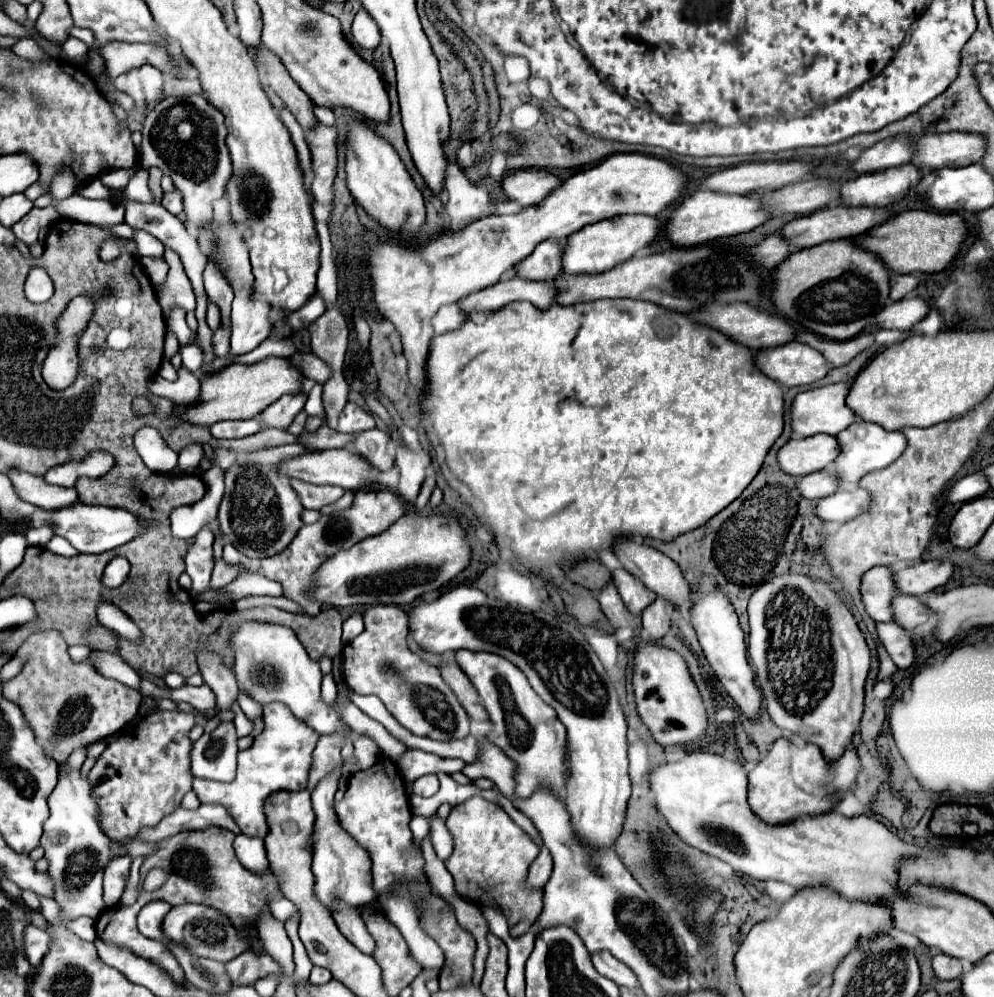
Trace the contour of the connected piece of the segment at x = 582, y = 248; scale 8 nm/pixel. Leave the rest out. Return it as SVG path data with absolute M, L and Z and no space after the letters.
M644 214L619 215L615 219L605 219L587 225L567 239L567 245L563 249L563 273L565 275L599 273L617 267L619 263L631 259L639 249L653 243L659 231L661 231L661 221L657 217Z

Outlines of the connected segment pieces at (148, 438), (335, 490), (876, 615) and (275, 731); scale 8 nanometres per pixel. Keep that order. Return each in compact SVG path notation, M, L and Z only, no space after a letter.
M143 427L134 435L134 447L143 463L155 473L169 473L177 467L177 453L171 451L153 427Z
M291 479L291 487L297 491L297 495L299 495L305 509L319 509L323 505L335 503L343 495L341 487L311 485L311 483L303 483L301 479Z
M873 567L863 575L861 595L867 613L875 621L893 621L891 619L891 599L895 597L895 581L891 567Z
M269 703L263 707L263 731L255 737L253 745L245 751L239 751L237 777L231 783L219 783L209 779L193 779L193 791L201 803L221 803L227 807L235 823L241 827L241 833L251 837L267 835L265 819L265 801L271 793L277 791L301 791L307 787L307 775L311 769L311 753L319 735L307 727L301 719L291 715L281 703Z

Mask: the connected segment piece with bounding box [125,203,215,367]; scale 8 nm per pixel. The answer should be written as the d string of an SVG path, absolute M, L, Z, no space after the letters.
M127 203L125 209L127 209L127 211L125 211L125 223L127 223L127 225L137 227L137 229L143 229L143 231L151 233L153 237L157 237L165 247L171 247L171 249L179 251L179 257L181 257L181 261L183 261L183 265L185 265L185 271L187 271L187 277L191 279L193 291L195 291L195 295L197 295L197 309L195 309L195 317L197 317L197 321L199 321L197 345L199 345L199 349L201 349L203 355L205 355L203 367L207 367L207 363L211 363L211 361L215 359L215 355L213 355L213 347L211 347L211 335L213 335L213 331L211 331L211 329L207 327L207 323L205 323L205 313L207 313L207 303L209 303L209 301L207 301L207 295L205 295L205 289L203 289L203 277L201 277L201 273L203 273L203 269L205 269L205 265L207 265L205 253L199 249L197 239L187 233L183 221L179 221L175 215L171 215L163 205L159 205L159 203L155 203L155 205Z

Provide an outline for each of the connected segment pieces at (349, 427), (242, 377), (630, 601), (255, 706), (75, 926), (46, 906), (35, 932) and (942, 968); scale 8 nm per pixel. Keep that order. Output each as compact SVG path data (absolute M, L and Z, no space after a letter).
M351 401L341 411L339 423L337 423L337 431L341 431L341 433L359 433L359 431L367 431L373 427L375 427L373 415Z
M267 357L255 365L231 363L229 367L223 367L221 371L215 371L211 375L201 373L201 393L197 401L193 405L173 405L173 415L179 421L201 427L211 427L213 423L225 419L251 419L281 395L299 393L303 389L301 379L303 375L289 361L279 357Z
M625 569L613 571L613 583L631 613L641 613L643 607L655 599L653 591L647 591L647 587L643 587L643 583L639 583L639 579L635 579L635 575Z
M239 693L239 705L241 705L241 711L247 715L247 719L251 719L251 721L261 719L261 705L257 701L253 701L249 695Z
M79 917L73 919L71 923L67 923L67 929L73 931L75 935L79 935L83 941L95 941L97 933L95 933L95 921L91 917Z
M39 897L39 901L41 901L41 913L43 913L43 917L45 917L49 923L59 923L59 921L61 921L61 909L57 907L55 899Z
M35 925L25 927L25 953L27 959L33 963L33 967L39 967L49 947L51 947L51 935L47 935L43 929L37 929Z
M937 953L933 959L933 971L937 975L937 979L957 979L961 977L963 969L961 969L961 961L955 957L949 957L945 953Z

